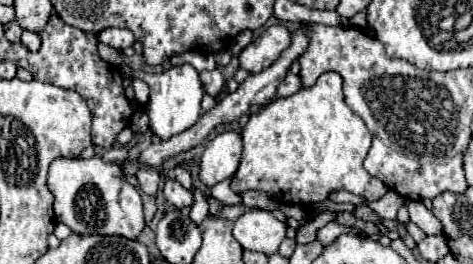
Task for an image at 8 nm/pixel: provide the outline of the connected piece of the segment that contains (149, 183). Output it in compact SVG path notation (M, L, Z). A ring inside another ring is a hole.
M142 168L142 170L138 170L136 176L138 176L138 182L140 182L140 188L142 188L146 194L156 196L156 192L158 192L158 184L160 184L160 172Z

